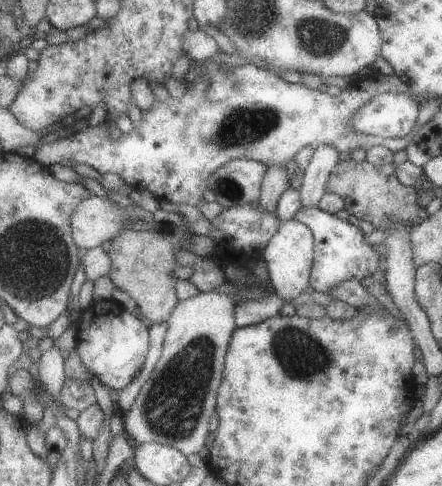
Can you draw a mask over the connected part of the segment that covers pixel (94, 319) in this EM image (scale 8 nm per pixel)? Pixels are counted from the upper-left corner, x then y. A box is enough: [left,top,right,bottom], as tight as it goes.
[76,300,149,390]

